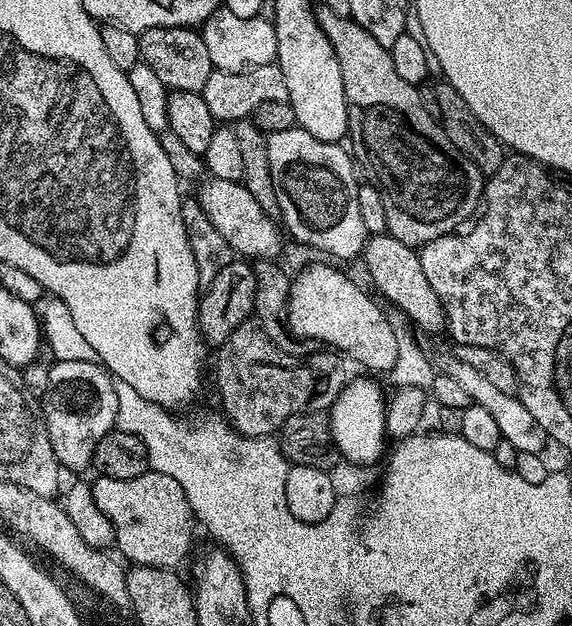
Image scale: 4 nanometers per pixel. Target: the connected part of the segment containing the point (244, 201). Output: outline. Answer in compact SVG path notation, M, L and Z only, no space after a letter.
M208 177L200 187L198 200L202 211L206 211L206 217L210 223L214 223L215 229L222 234L222 239L230 243L233 254L244 259L279 258L281 226L264 214L262 207L258 207L258 199L246 191L244 184L230 179Z

